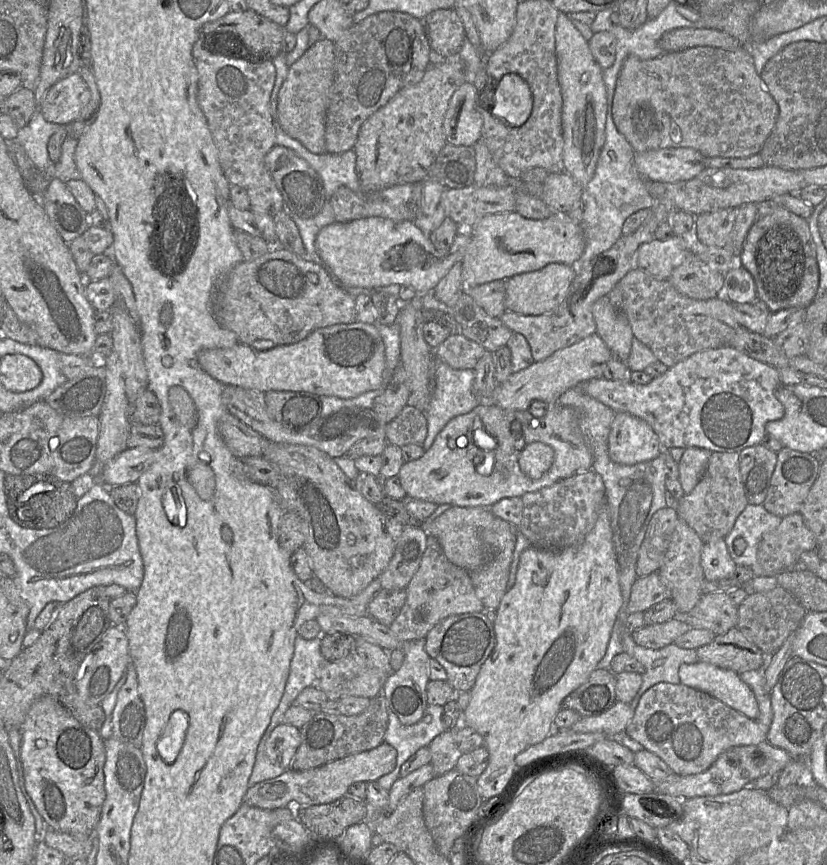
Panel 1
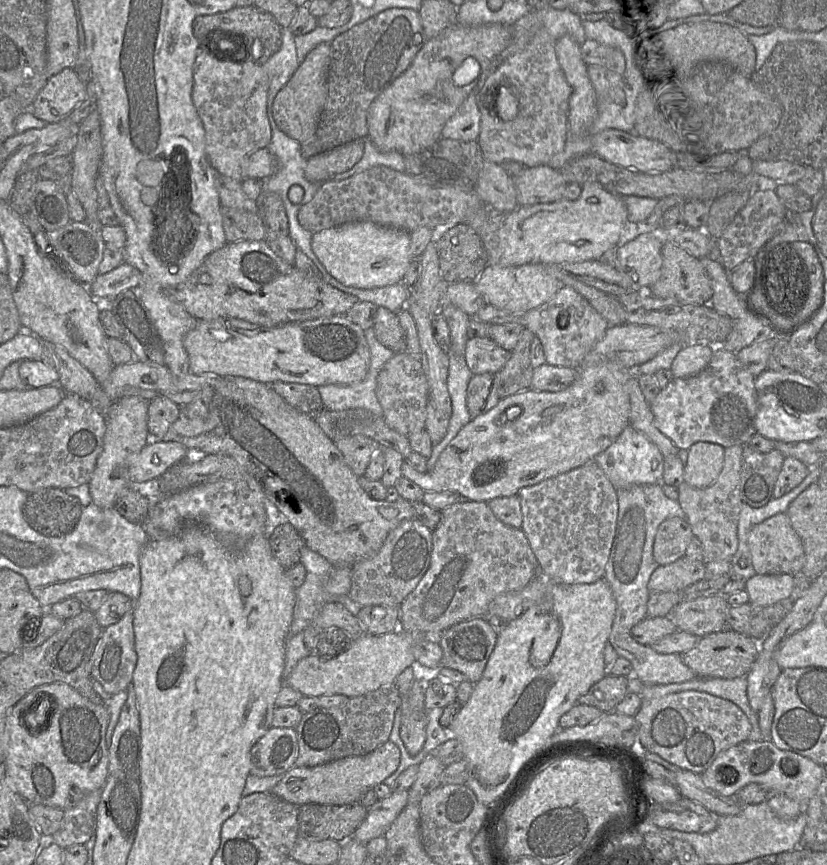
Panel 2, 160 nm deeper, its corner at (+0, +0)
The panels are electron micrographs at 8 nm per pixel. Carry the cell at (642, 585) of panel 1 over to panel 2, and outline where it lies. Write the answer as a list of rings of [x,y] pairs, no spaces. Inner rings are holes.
[[[681,557],[673,563],[658,566],[648,582],[650,592],[682,592],[705,578],[705,563]]]

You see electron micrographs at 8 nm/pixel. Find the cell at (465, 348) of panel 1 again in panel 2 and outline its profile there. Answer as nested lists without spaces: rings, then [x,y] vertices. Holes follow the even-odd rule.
[[[489,337],[470,338],[465,347],[464,359],[473,375],[498,373],[510,358],[511,351],[500,347]]]

